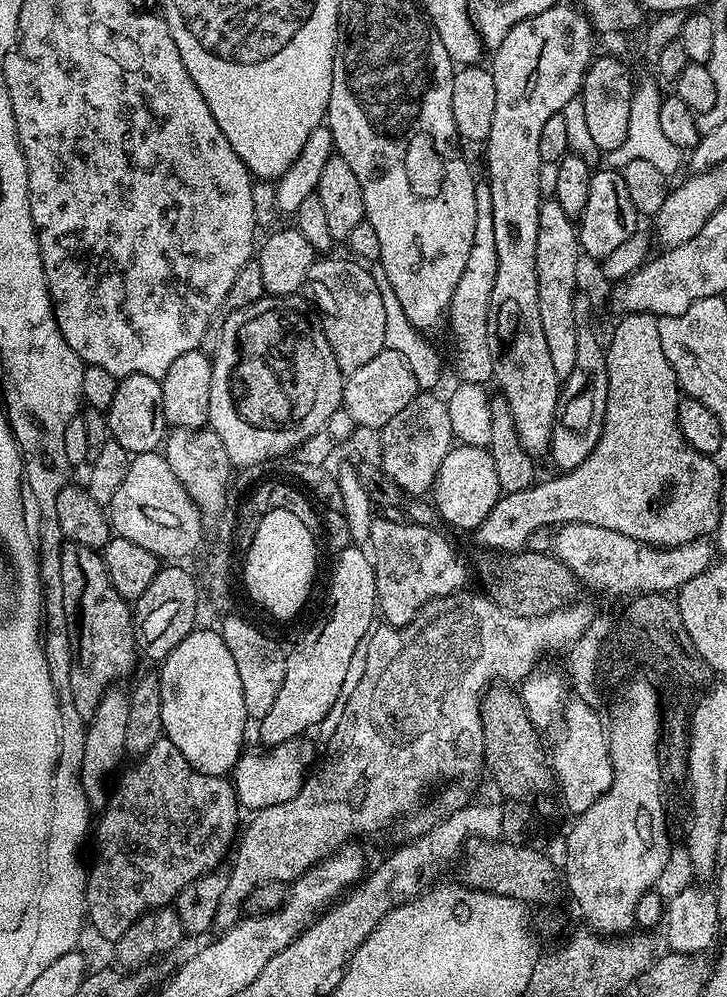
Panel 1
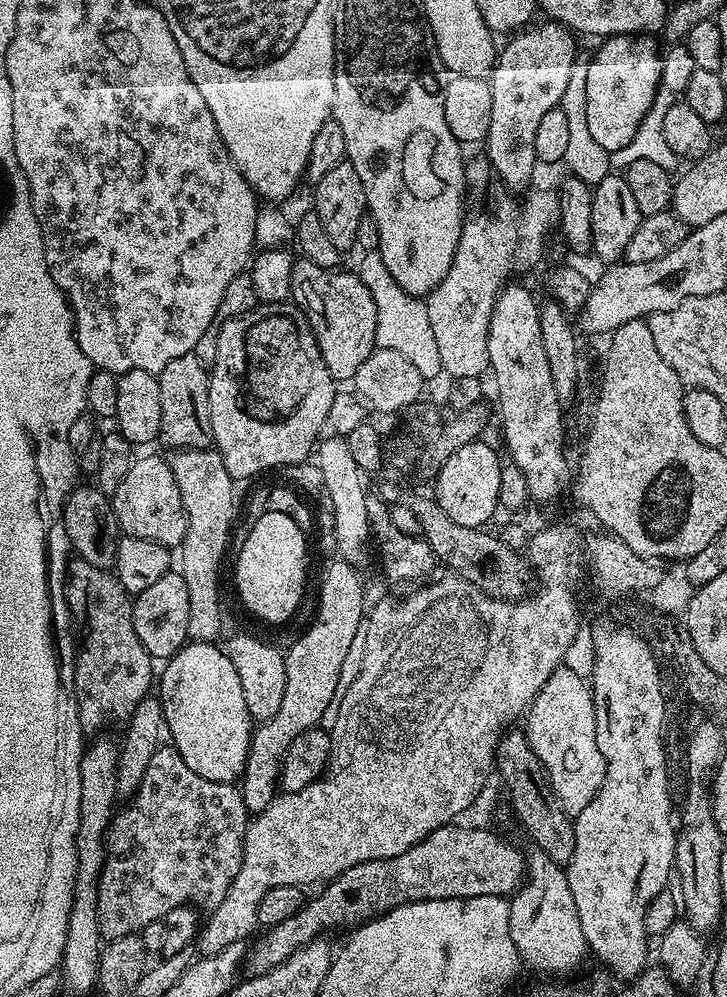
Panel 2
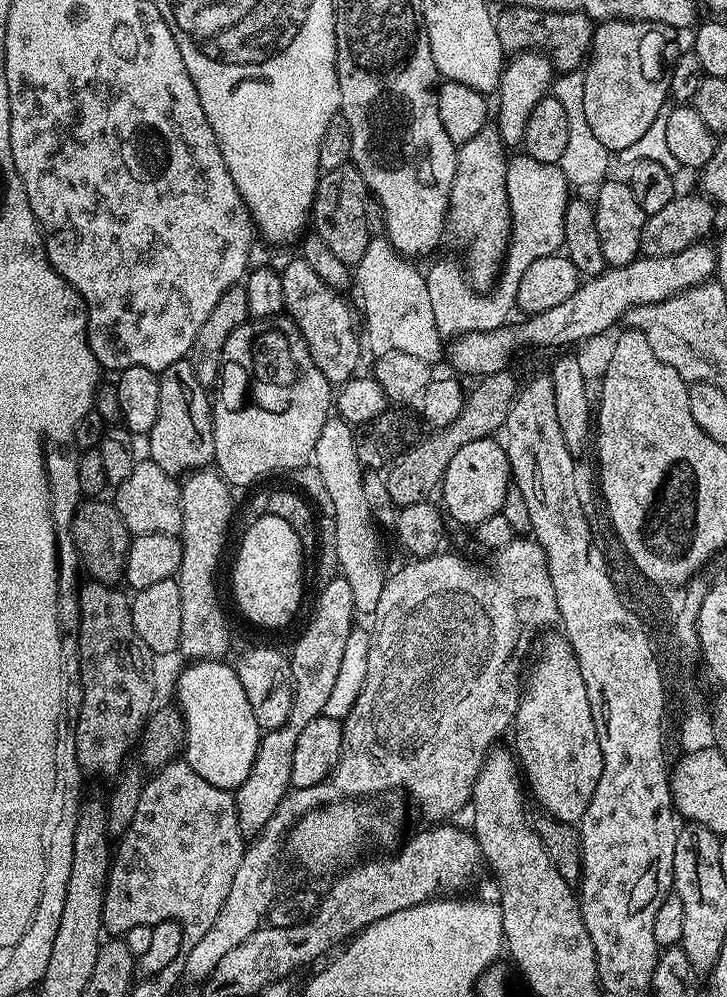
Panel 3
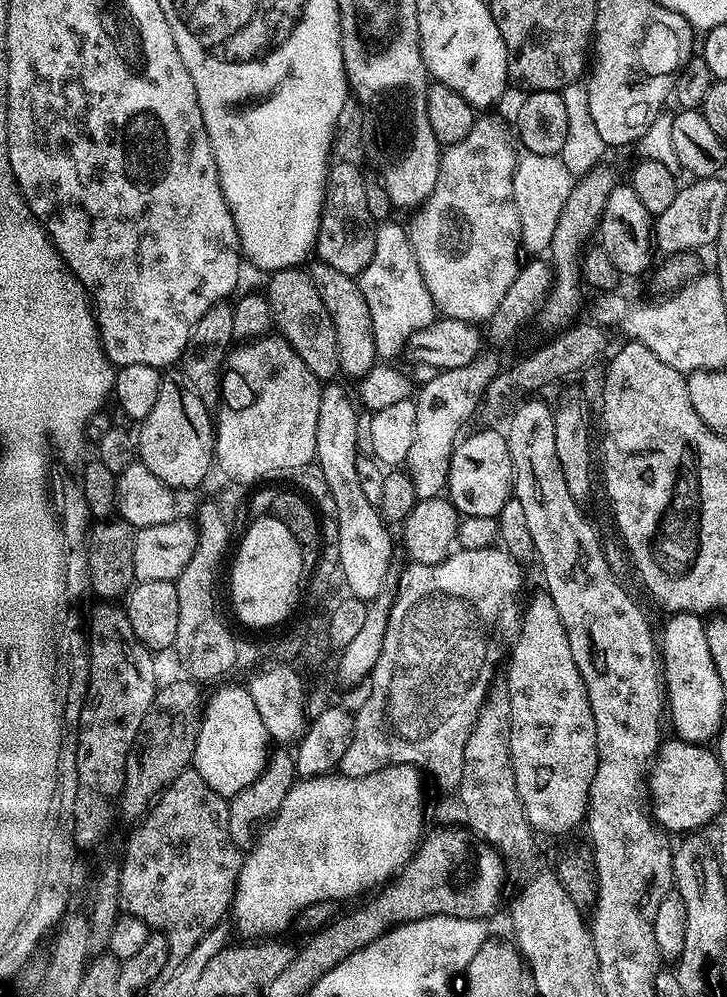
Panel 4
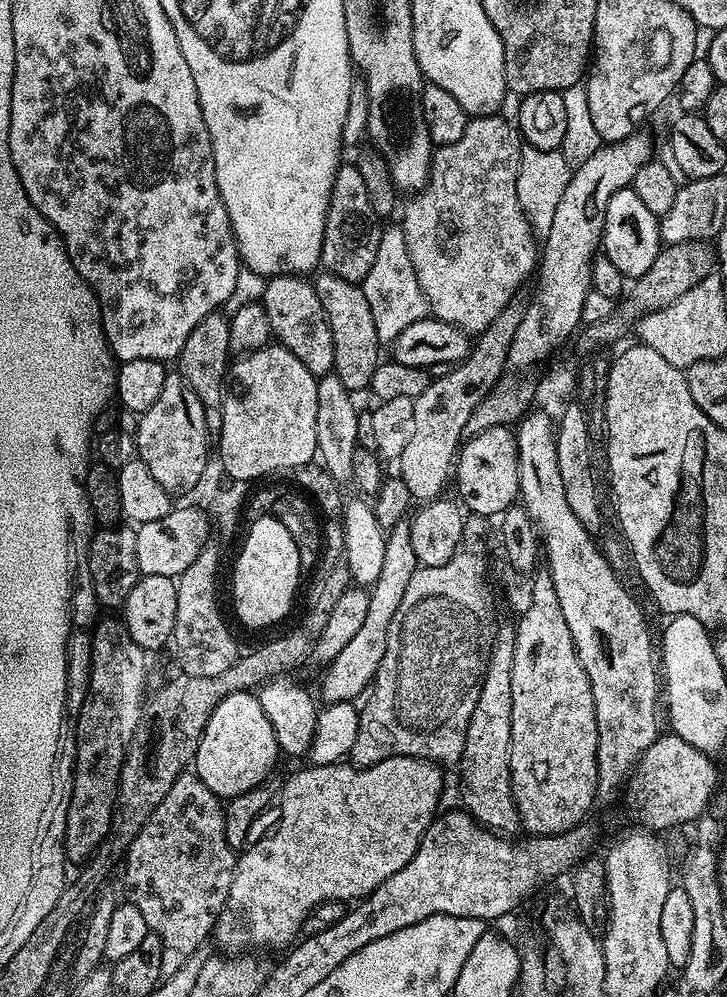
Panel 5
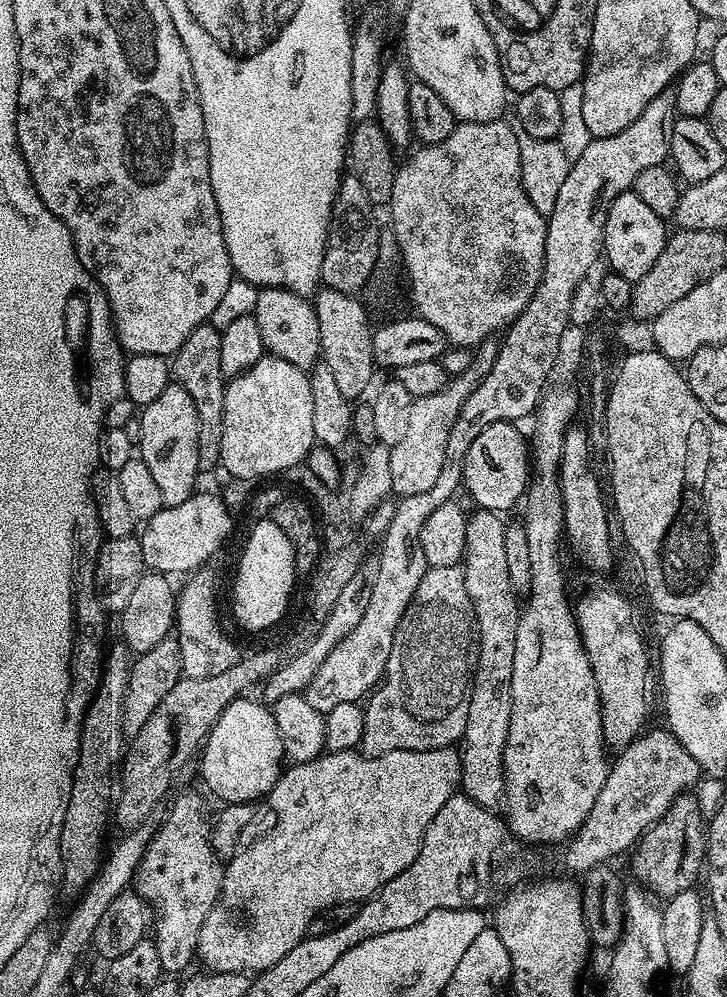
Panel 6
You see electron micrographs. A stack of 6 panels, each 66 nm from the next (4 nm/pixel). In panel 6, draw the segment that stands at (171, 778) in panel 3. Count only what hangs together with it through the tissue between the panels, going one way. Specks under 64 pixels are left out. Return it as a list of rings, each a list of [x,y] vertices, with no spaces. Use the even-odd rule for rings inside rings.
[[[184,792],[172,804],[172,809],[168,812],[168,817],[161,822],[160,825],[155,825],[152,840],[145,848],[145,854],[141,858],[139,866],[137,866],[134,879],[134,891],[139,894],[144,900],[145,905],[150,909],[151,915],[154,917],[154,939],[156,949],[158,950],[158,962],[160,963],[161,973],[176,974],[172,972],[180,972],[187,966],[196,956],[196,939],[202,928],[202,922],[206,922],[206,914],[210,914],[210,910],[216,905],[216,901],[220,899],[220,891],[222,890],[222,882],[224,881],[225,865],[222,863],[221,857],[217,856],[216,851],[212,849],[212,820],[210,812],[208,816],[208,808],[204,805],[204,800],[196,792]]]

